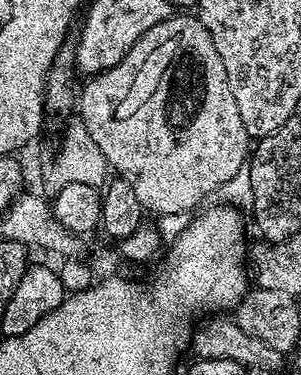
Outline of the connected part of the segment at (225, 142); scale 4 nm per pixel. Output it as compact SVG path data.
M170 16L164 22L155 24L155 28L147 31L134 44L131 52L127 52L127 56L123 56L123 60L119 60L119 64L115 64L110 70L105 70L102 74L92 75L86 82L89 83L82 90L80 87L79 90L79 110L81 106L79 121L87 128L87 132L91 132L95 144L99 144L99 152L103 152L106 162L109 163L110 171L116 177L127 180L127 184L131 184L131 189L139 199L142 211L149 213L150 210L151 213L157 214L156 216L188 215L188 210L194 209L193 211L196 211L198 209L196 206L208 194L215 193L220 186L227 185L229 181L232 183L238 177L236 174L240 170L242 173L246 169L247 159L251 154L251 139L243 124L243 116L239 116L239 104L235 104L235 96L231 96L231 84L227 80L227 68L223 68L223 60L219 56L219 52L215 52L215 40L211 40L211 36L204 24L201 23L200 17L176 18L176 16Z

